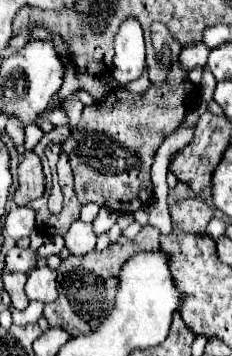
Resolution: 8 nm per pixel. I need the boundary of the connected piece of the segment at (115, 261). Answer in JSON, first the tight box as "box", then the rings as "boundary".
{"box":[44,226,160,338],"boundary":[[[144,226],[136,240],[120,236],[118,242],[110,244],[104,252],[88,252],[84,256],[68,256],[58,266],[58,300],[44,306],[44,316],[52,328],[66,330],[72,338],[96,330],[114,306],[118,276],[124,262],[136,252],[152,252],[160,246],[160,230]]]}

